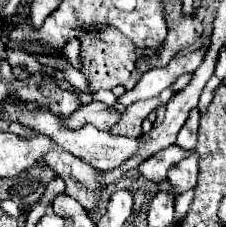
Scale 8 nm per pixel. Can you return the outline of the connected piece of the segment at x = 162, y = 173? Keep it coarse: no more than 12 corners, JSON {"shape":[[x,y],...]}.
{"shape":[[178,144],[160,150],[138,166],[144,178],[160,182],[190,154]]}

